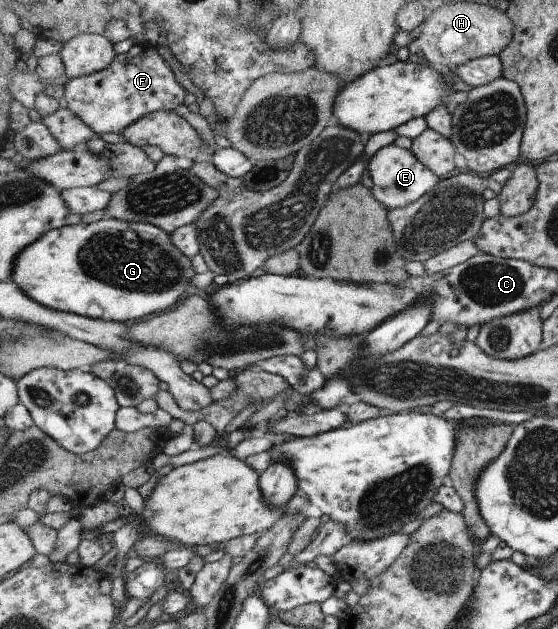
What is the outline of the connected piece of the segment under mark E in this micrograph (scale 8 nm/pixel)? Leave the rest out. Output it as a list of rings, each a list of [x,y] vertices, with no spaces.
[[[392,145],[379,149],[369,161],[367,167],[373,180],[372,191],[375,199],[387,210],[406,207],[420,197],[426,197],[426,193],[434,191],[434,187],[442,181],[434,171],[426,167],[425,163],[414,156],[408,149],[402,149],[398,145]]]

